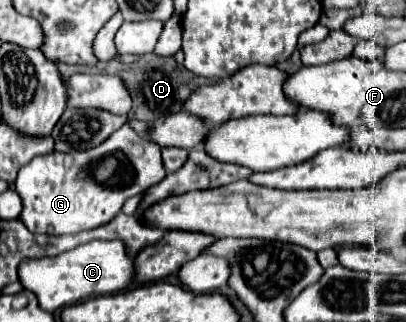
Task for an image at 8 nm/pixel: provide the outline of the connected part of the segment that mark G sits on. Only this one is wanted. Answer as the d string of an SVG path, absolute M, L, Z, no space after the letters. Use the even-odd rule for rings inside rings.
M128 125L120 127L102 145L74 151L38 155L18 171L16 193L22 199L22 213L18 219L32 231L44 235L74 235L86 229L106 225L126 199L150 189L166 177L160 147L138 137ZM130 145L142 145L142 155L134 157Z

